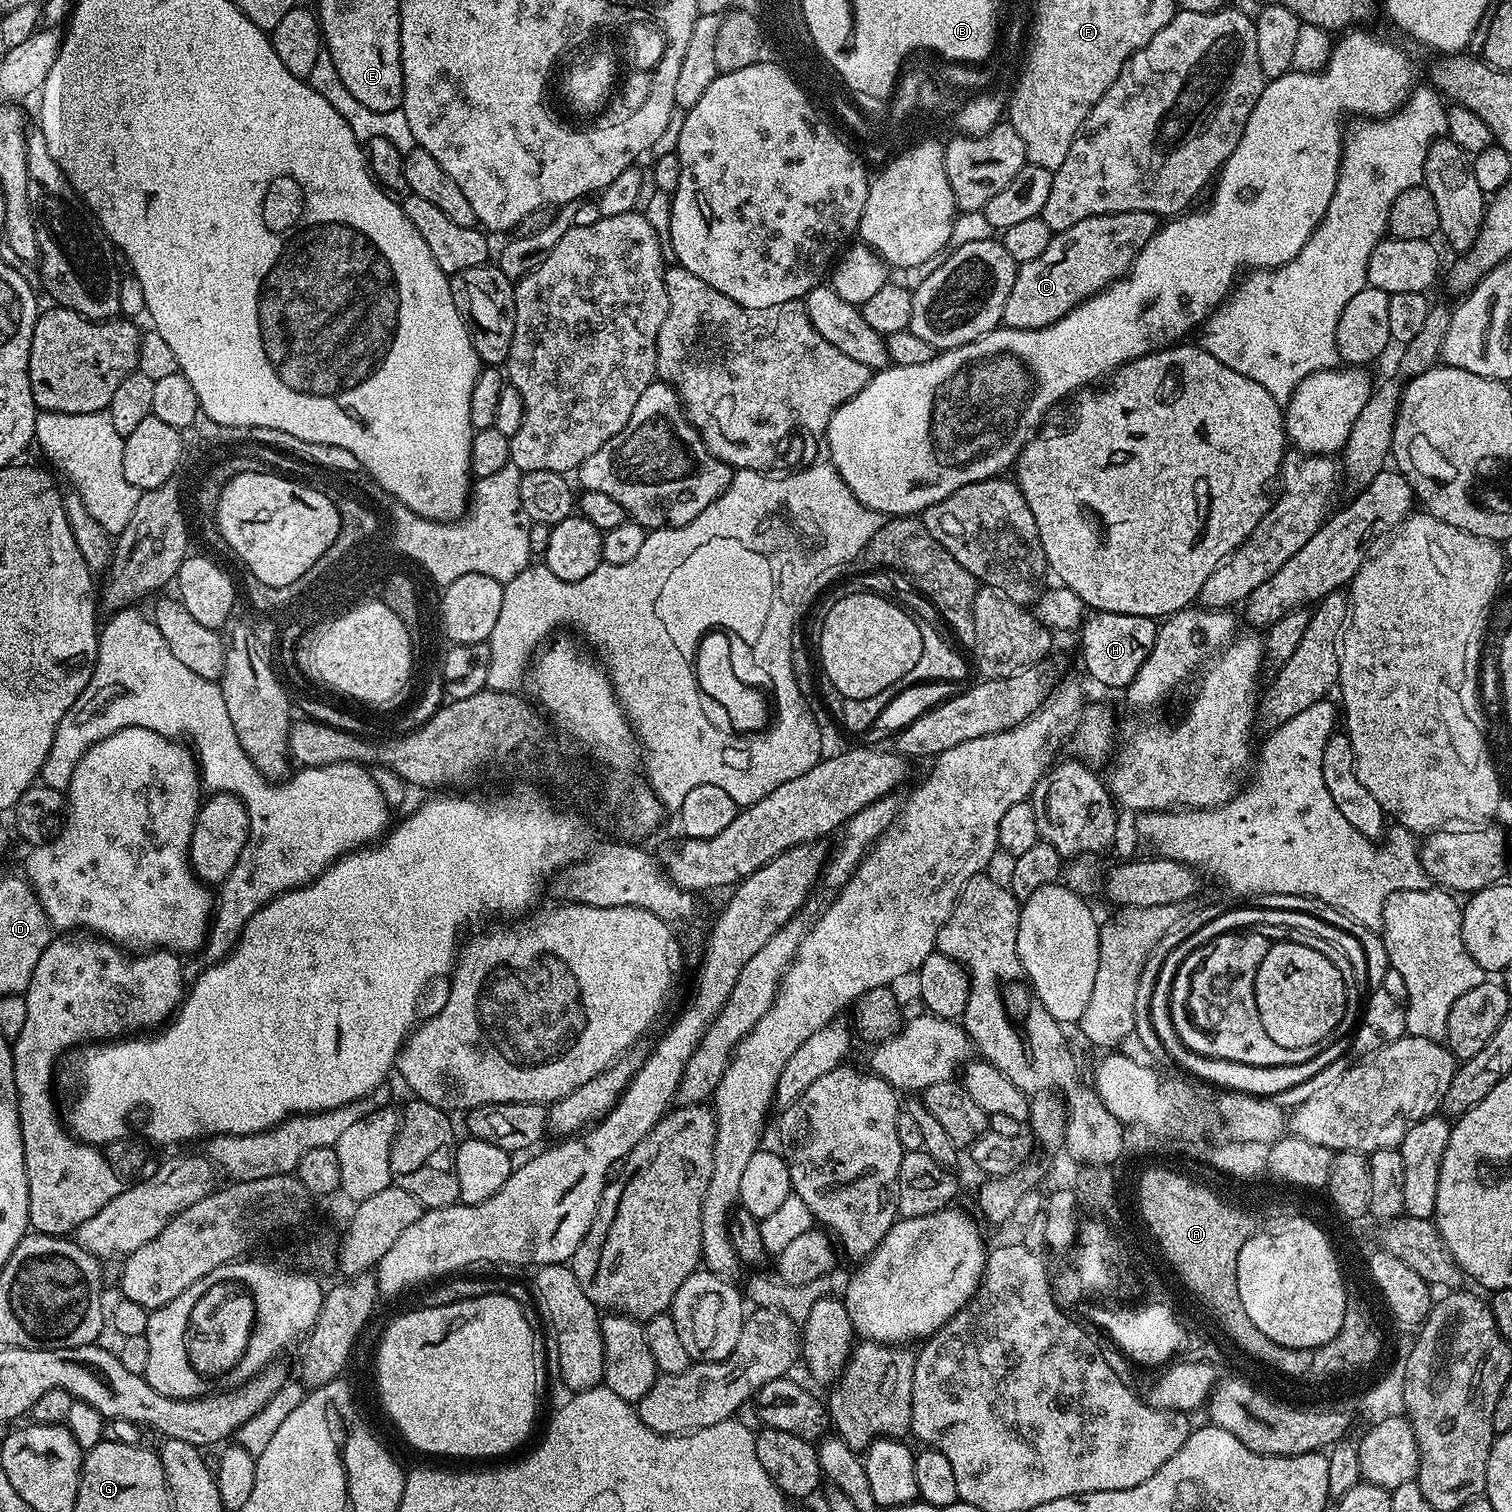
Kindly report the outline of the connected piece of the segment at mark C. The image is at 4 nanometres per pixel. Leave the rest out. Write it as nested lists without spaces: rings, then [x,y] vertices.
[[[1115,212],[1109,216],[1086,218],[1065,232],[1053,235],[1050,246],[1030,262],[1016,269],[1010,298],[1006,298],[1006,310],[1002,321],[1005,328],[1048,328],[1057,324],[1067,312],[1073,312],[1089,296],[1104,291],[1108,285],[1120,279],[1136,261],[1136,255],[1147,246],[1158,231],[1158,217],[1149,212]]]

